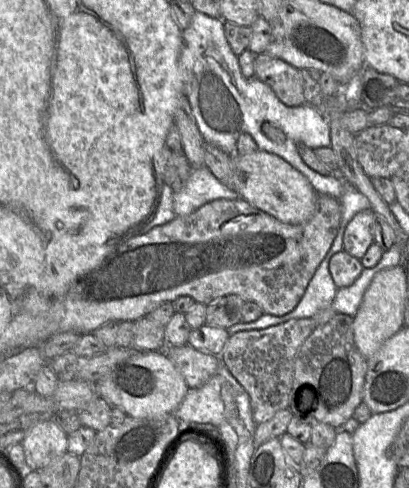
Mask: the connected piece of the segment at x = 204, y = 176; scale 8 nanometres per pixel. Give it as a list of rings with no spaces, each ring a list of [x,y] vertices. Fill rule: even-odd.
[[[207,166],[192,169],[185,187],[174,192],[176,216],[188,215],[217,199],[235,200],[238,193],[221,183]]]

